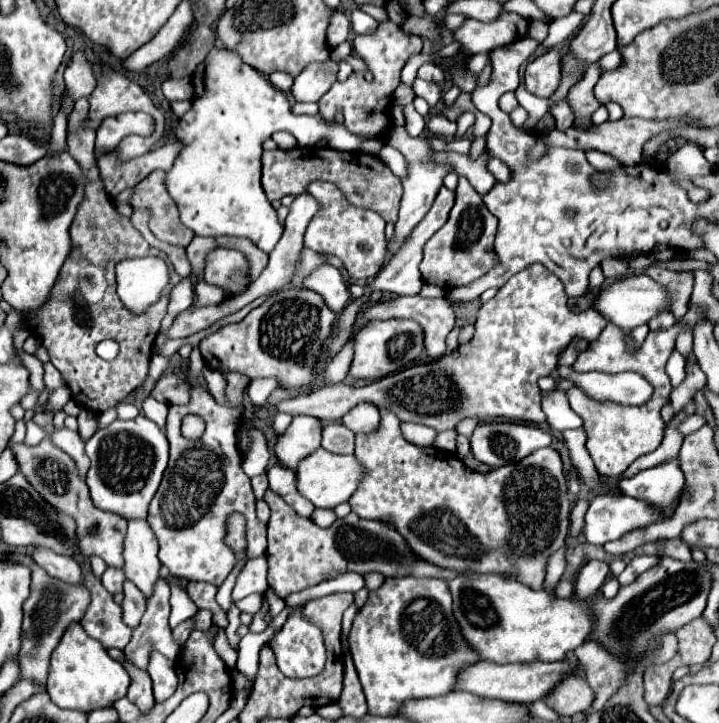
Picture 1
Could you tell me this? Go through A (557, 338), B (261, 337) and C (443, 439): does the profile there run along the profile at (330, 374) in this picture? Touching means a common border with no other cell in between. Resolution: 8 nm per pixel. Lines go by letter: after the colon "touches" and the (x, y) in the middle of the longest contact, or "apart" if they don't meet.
A: touches (330, 384)
B: touches (320, 377)
C: apart

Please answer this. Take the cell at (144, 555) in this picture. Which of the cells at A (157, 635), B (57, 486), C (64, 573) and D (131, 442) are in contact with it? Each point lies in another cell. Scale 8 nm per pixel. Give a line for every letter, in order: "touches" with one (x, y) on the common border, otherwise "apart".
A: touches (153, 589)
B: touches (123, 544)
C: apart
D: touches (137, 518)

